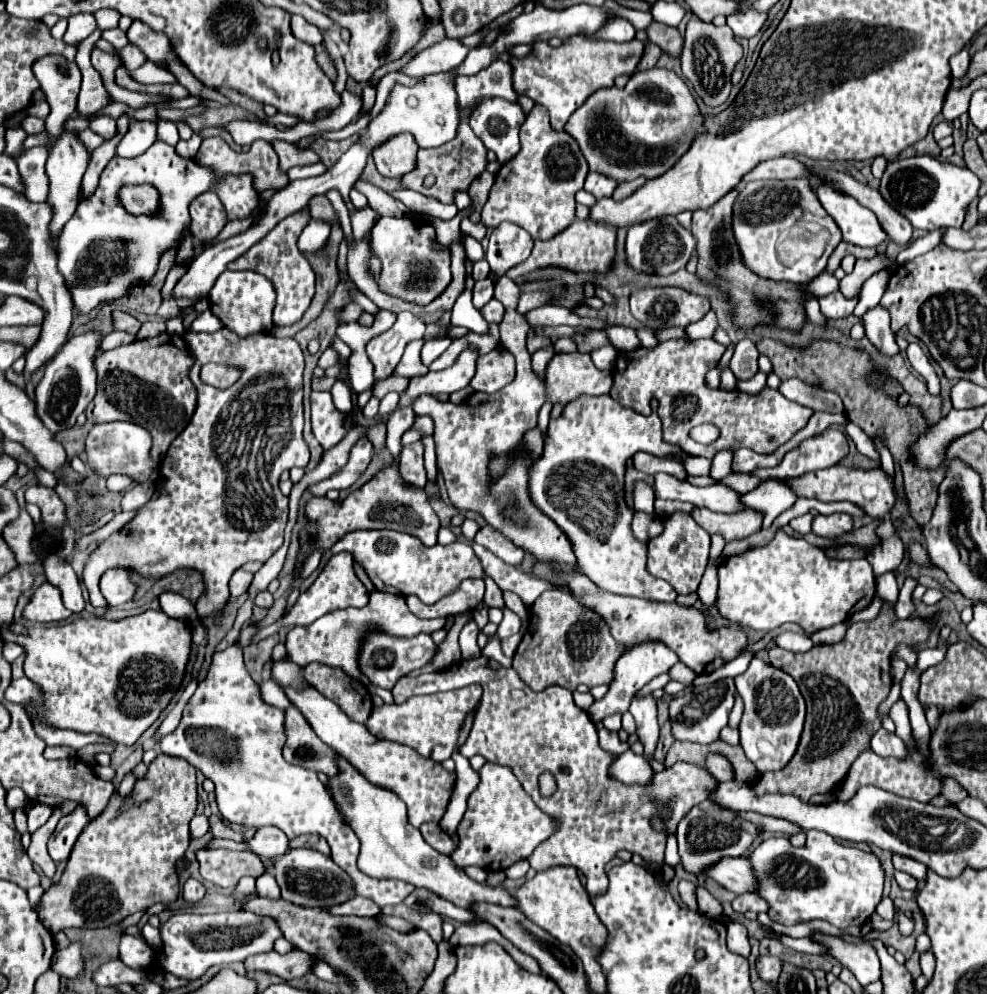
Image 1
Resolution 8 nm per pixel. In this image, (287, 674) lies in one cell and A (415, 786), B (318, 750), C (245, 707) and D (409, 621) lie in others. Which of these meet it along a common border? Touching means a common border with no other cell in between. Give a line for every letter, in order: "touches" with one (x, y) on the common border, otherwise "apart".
A: touches (295, 687)
B: apart
C: apart
D: touches (296, 663)

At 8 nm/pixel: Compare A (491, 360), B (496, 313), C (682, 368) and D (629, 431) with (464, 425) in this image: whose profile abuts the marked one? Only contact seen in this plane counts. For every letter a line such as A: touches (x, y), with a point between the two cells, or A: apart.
A: touches (507, 383)
B: touches (503, 306)
C: touches (611, 382)
D: touches (551, 517)

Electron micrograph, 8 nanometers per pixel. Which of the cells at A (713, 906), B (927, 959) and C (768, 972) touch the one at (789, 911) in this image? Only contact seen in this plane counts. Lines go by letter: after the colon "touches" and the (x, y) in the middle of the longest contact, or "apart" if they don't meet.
A: apart
B: apart
C: apart

